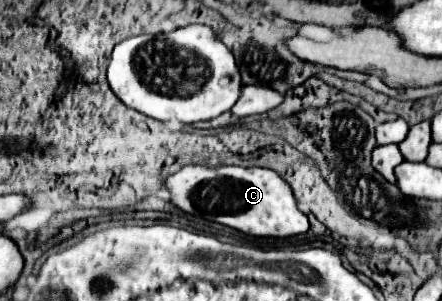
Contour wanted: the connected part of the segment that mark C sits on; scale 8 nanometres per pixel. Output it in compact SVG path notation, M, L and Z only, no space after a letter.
M187 165L167 177L171 201L185 213L201 215L253 237L293 237L309 229L307 215L299 211L295 195L283 177L263 167L195 167Z

